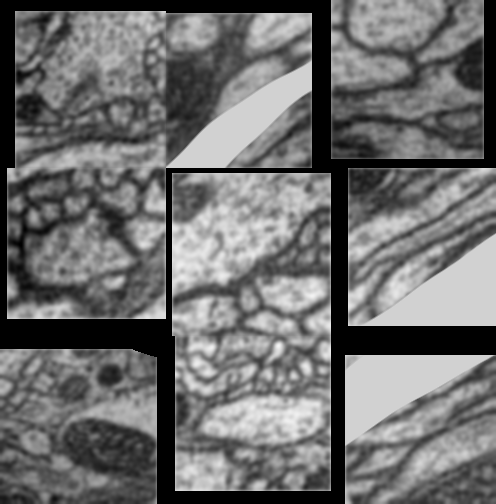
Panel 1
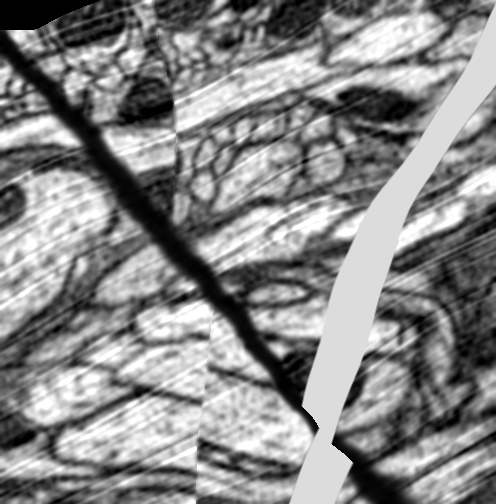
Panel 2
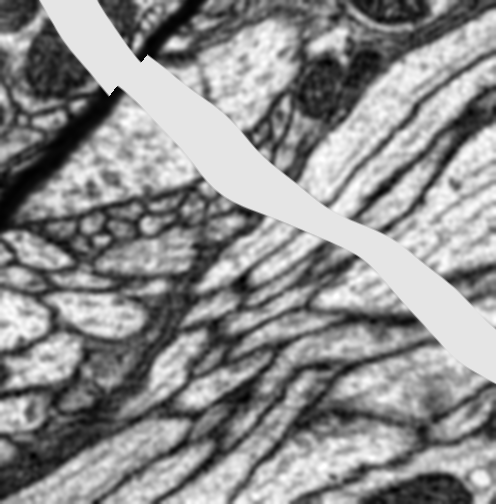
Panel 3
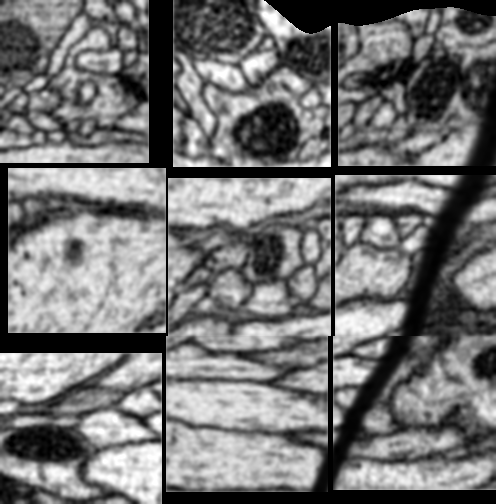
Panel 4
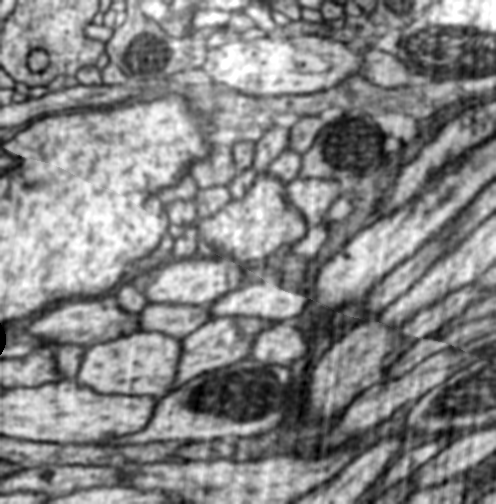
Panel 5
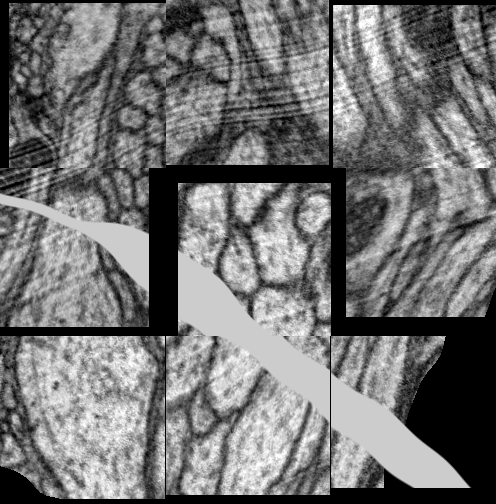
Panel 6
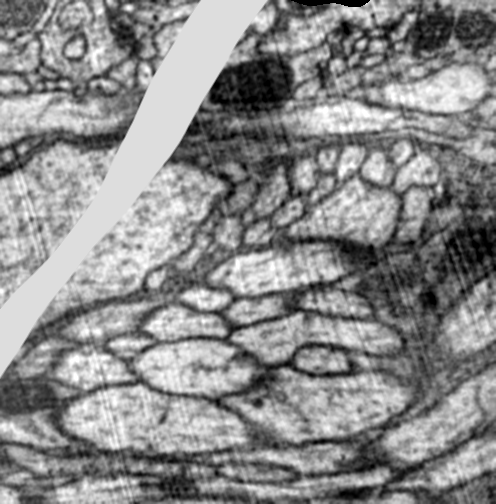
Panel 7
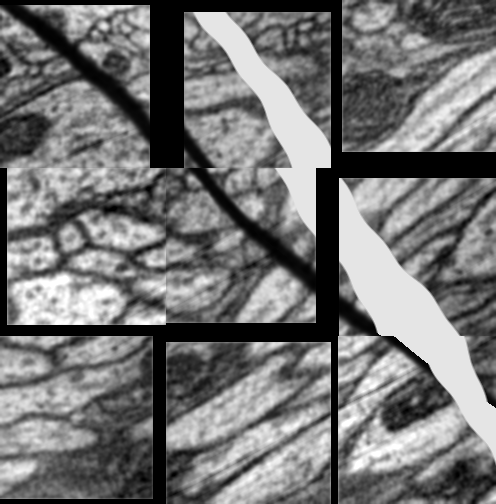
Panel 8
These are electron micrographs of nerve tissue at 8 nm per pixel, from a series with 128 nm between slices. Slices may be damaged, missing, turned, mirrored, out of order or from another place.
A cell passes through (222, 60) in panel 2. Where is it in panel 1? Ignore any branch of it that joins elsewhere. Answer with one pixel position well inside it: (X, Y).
(17, 398)

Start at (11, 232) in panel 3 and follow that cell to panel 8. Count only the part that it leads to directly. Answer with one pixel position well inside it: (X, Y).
(109, 229)

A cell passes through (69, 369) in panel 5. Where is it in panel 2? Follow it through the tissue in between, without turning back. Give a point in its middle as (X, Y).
(112, 350)

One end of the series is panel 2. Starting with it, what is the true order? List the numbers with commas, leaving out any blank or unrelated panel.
2, 4, 7, 6, 5, 1, 8, 3

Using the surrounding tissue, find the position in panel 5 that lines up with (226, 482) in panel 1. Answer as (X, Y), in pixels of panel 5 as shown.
(213, 126)

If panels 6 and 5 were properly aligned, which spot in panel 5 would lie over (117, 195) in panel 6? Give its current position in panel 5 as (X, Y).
(180, 192)

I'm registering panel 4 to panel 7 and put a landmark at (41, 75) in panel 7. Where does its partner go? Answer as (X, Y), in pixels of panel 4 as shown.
(35, 125)

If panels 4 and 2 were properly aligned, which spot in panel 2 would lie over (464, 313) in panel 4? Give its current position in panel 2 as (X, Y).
(444, 296)

